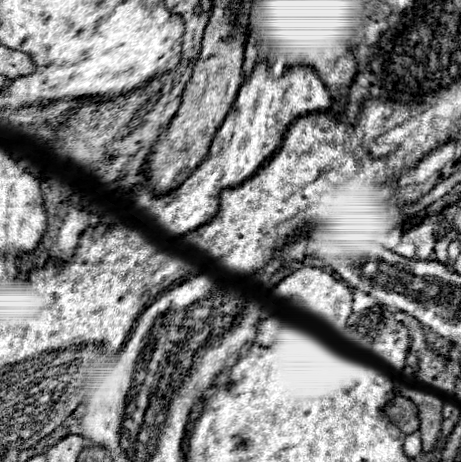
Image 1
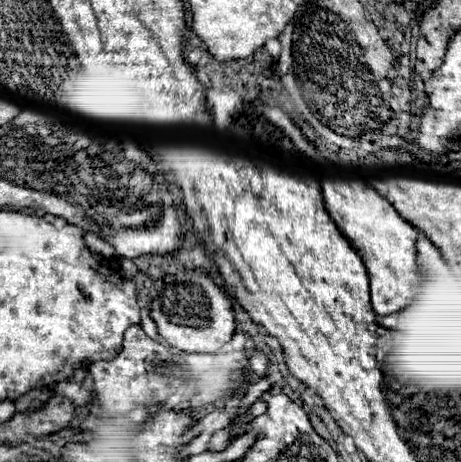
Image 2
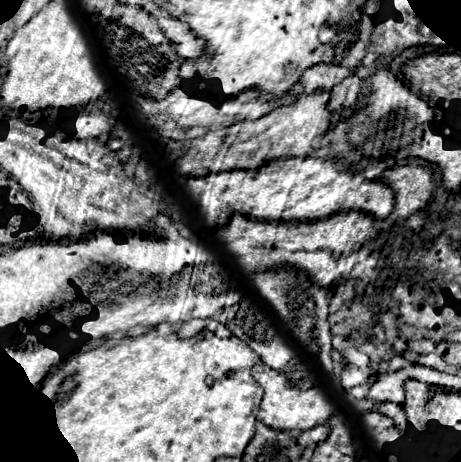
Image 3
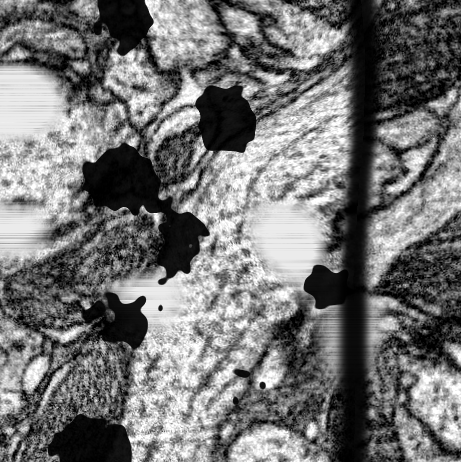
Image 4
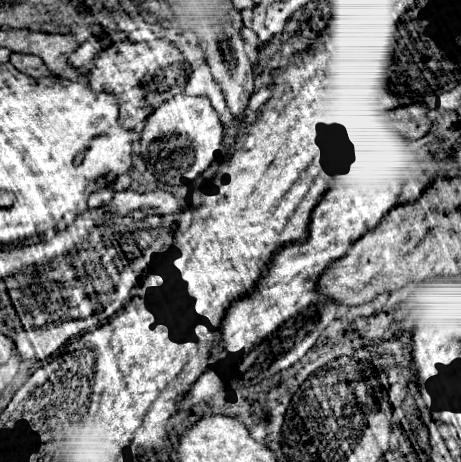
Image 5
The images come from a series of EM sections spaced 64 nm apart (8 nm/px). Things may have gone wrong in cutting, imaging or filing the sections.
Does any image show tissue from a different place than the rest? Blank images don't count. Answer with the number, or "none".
none

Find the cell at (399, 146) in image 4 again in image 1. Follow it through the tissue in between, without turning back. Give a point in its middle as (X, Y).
(333, 62)

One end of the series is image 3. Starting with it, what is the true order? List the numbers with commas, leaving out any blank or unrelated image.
3, 1, 5, 2, 4

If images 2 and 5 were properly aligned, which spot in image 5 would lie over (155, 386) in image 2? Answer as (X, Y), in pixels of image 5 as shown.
(154, 62)

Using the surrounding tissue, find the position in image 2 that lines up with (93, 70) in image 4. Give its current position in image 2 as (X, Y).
(77, 382)

